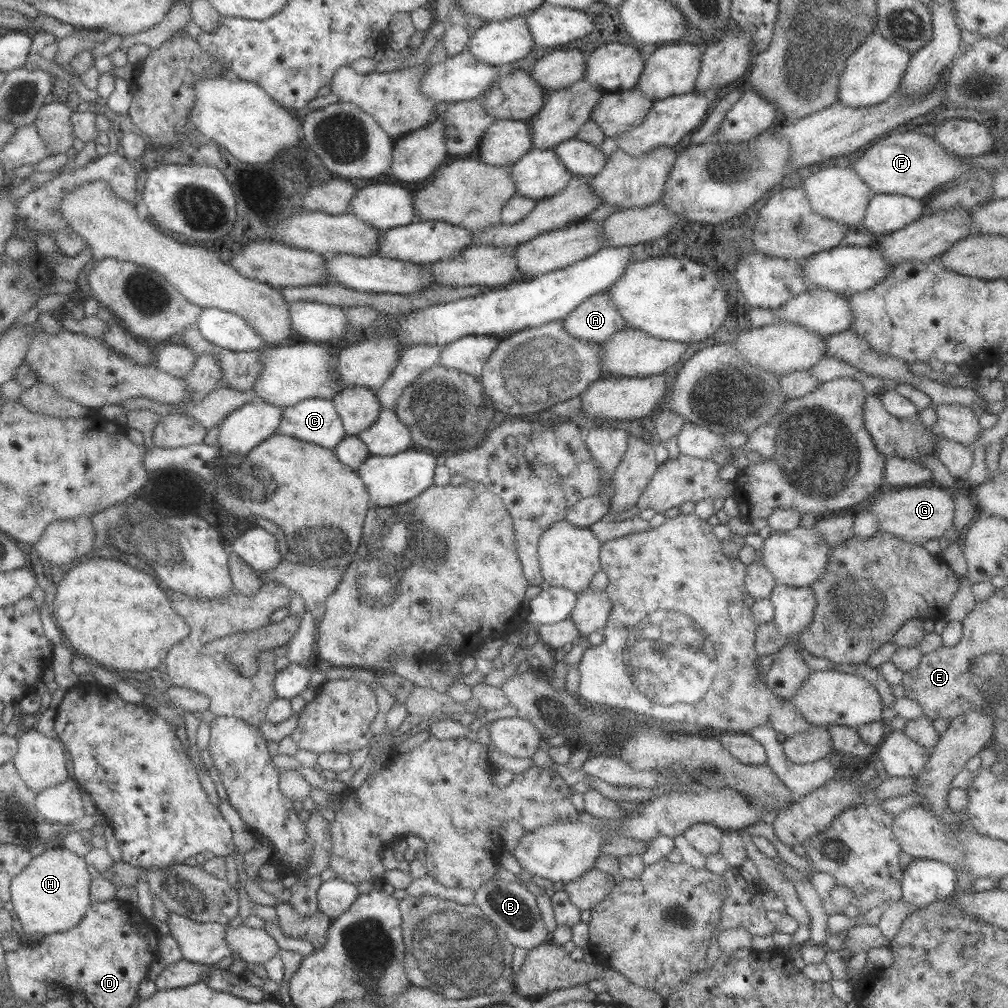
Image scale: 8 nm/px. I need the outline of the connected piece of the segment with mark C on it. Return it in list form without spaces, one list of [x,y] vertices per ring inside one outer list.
[[[307,398],[283,409],[275,433],[332,450],[346,435],[331,401],[321,398]]]

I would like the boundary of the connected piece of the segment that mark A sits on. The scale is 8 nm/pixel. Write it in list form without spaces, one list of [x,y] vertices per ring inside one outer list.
[[[607,290],[588,296],[579,306],[576,306],[565,318],[561,320],[564,329],[574,338],[596,343],[605,342],[611,338],[615,331],[625,329],[626,322],[620,316],[616,306],[611,302],[612,298],[608,295]]]

